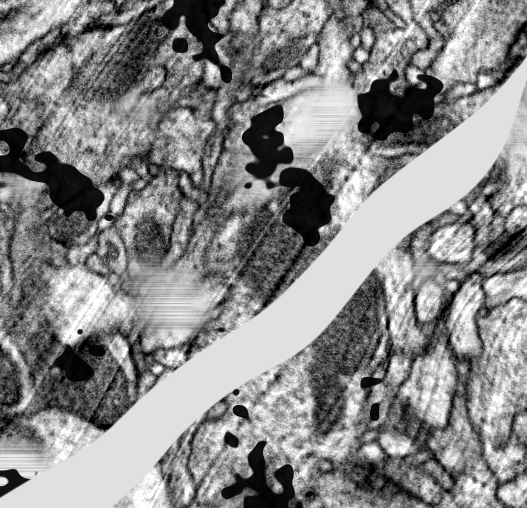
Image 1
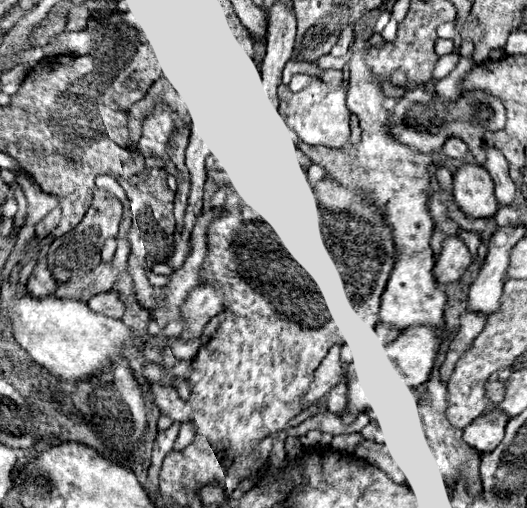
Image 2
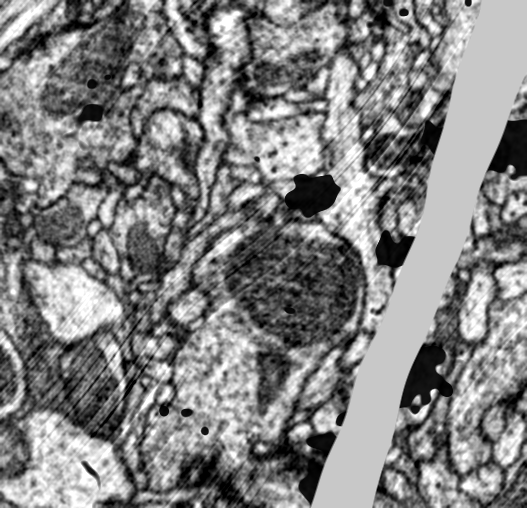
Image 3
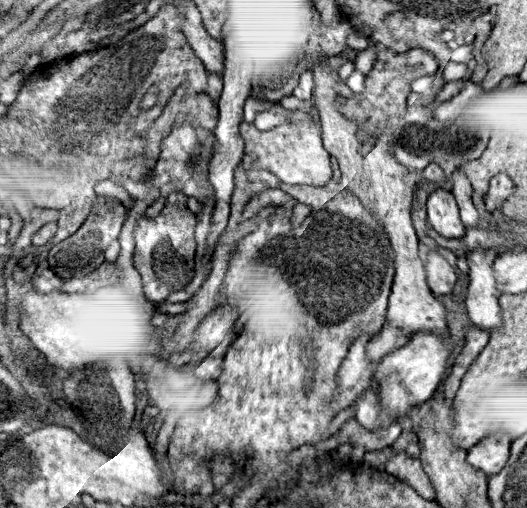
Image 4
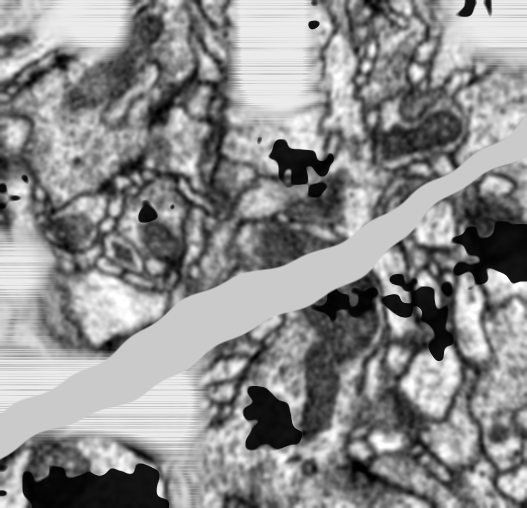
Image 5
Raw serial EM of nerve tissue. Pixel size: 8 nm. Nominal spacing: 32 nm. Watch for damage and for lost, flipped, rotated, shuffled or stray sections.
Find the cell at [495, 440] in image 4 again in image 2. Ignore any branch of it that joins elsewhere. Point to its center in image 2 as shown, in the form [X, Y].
[486, 437]

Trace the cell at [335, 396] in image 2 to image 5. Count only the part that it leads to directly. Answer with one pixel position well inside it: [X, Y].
[387, 442]

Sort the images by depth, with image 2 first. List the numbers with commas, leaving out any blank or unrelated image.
2, 4, 3, 1, 5

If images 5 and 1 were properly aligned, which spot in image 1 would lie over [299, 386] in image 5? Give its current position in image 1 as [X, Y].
[304, 393]

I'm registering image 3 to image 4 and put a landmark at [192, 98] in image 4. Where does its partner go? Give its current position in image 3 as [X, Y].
[170, 80]

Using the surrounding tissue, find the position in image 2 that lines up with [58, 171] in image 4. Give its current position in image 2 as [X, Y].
[62, 157]

